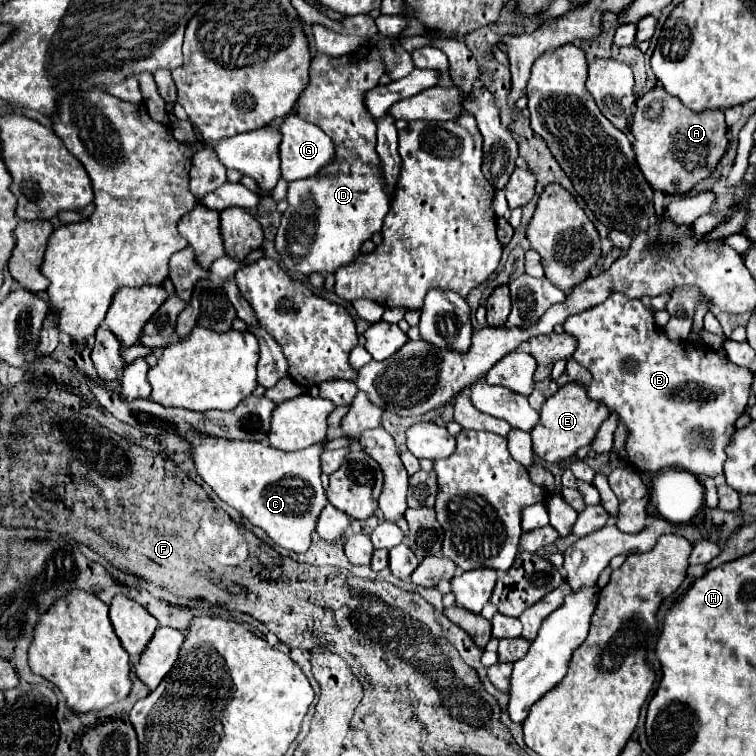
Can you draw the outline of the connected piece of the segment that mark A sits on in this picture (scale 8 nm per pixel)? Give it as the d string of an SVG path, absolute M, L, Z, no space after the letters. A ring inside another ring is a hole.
M652 88L638 100L630 130L636 138L632 148L642 174L654 190L662 190L664 194L690 192L700 180L708 178L716 170L728 148L728 126L722 110L692 112L664 88Z

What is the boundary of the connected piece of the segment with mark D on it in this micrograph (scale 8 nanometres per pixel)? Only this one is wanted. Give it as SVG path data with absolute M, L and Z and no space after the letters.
M364 46L358 52L346 54L346 56L340 56L340 58L330 58L330 56L324 56L320 52L314 54L314 60L310 64L310 82L308 82L306 90L298 98L298 116L302 120L308 120L308 122L320 126L334 140L336 160L328 168L322 168L320 176L314 176L312 180L304 180L304 182L302 180L290 182L290 186L288 186L288 210L282 214L282 224L280 224L278 234L276 234L276 250L280 254L280 264L284 266L284 270L290 270L290 272L294 270L294 272L298 272L302 276L310 276L314 272L318 272L318 274L334 274L338 268L352 264L362 254L362 250L360 250L362 244L372 240L372 236L382 230L382 220L390 210L390 200L388 200L388 196L384 196L384 190L382 190L384 180L380 180L380 160L376 156L376 122L374 122L372 116L368 116L368 110L364 108L364 92L368 92L368 88L374 88L382 74L384 74L384 64L382 64L382 58L380 58L380 52L378 52L376 46Z

